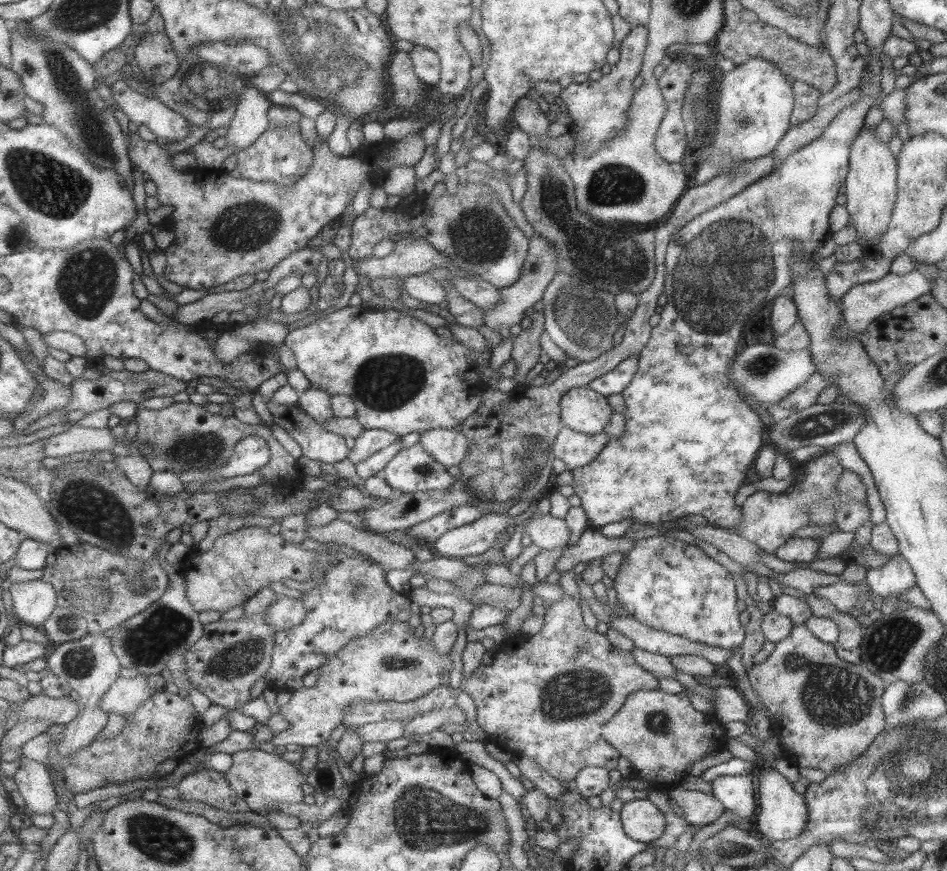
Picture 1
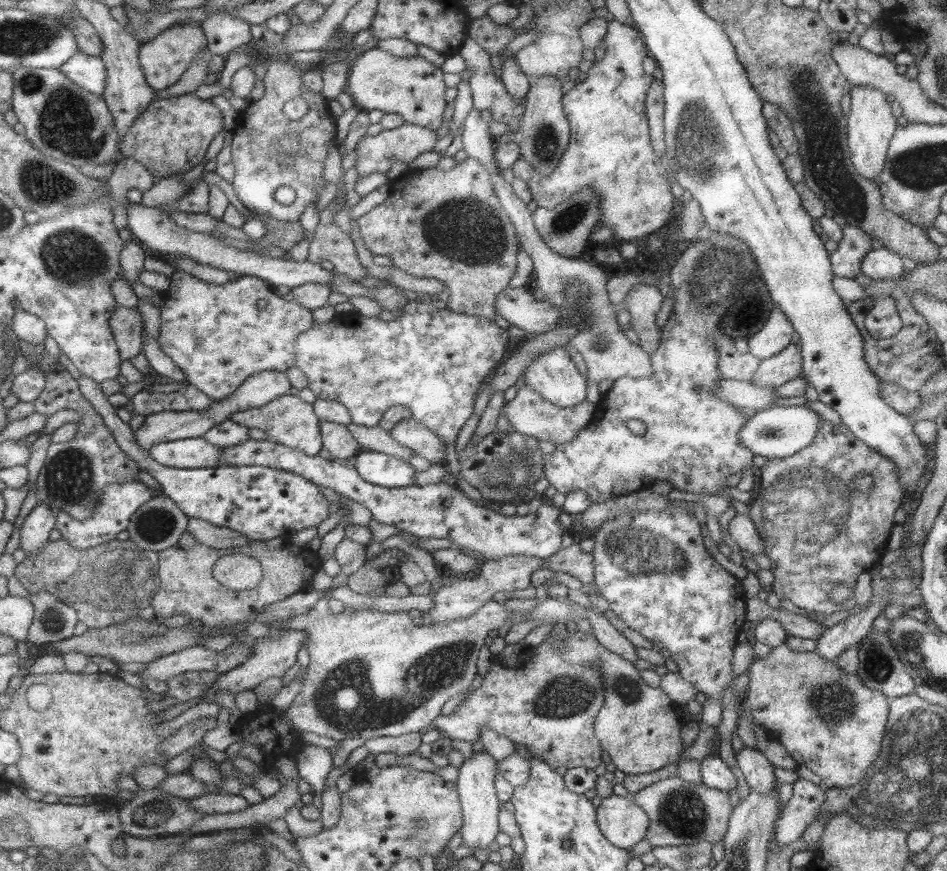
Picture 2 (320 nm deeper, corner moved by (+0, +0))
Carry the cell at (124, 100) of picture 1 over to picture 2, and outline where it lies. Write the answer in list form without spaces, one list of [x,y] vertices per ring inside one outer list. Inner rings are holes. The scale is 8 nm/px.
[[[75,51],[58,69],[75,85],[101,96],[105,84],[105,69],[98,56]]]

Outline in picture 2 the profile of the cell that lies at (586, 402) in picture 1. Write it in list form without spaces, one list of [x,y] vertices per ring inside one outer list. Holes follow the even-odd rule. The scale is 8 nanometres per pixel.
[[[559,346],[539,354],[539,358],[531,360],[529,366],[520,374],[525,386],[538,392],[548,403],[559,408],[571,408],[581,402],[585,402],[586,377],[575,367],[569,354]]]

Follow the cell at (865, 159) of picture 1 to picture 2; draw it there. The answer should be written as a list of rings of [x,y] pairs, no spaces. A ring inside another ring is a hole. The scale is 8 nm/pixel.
[[[852,86],[848,93],[850,96],[850,111],[849,116],[846,118],[846,135],[848,136],[849,158],[857,174],[876,182],[878,179],[877,175],[883,168],[890,138],[897,127],[894,122],[895,117],[893,116],[890,103],[885,101],[886,94],[884,92],[871,87]]]

